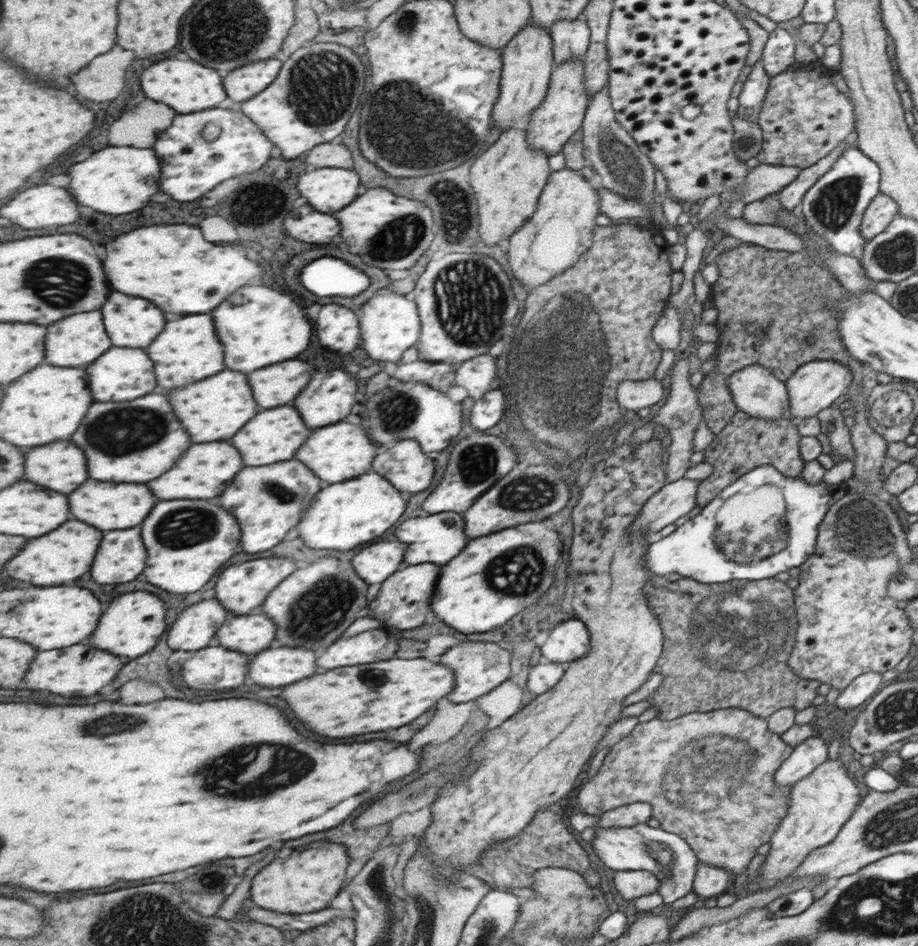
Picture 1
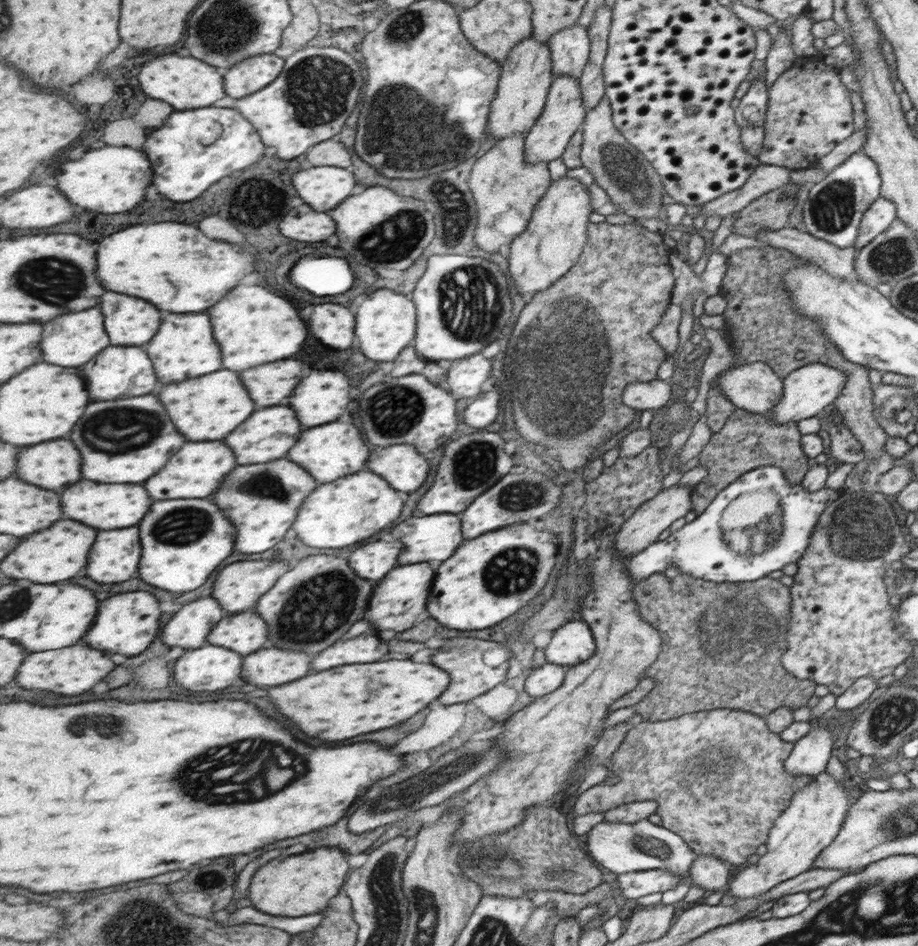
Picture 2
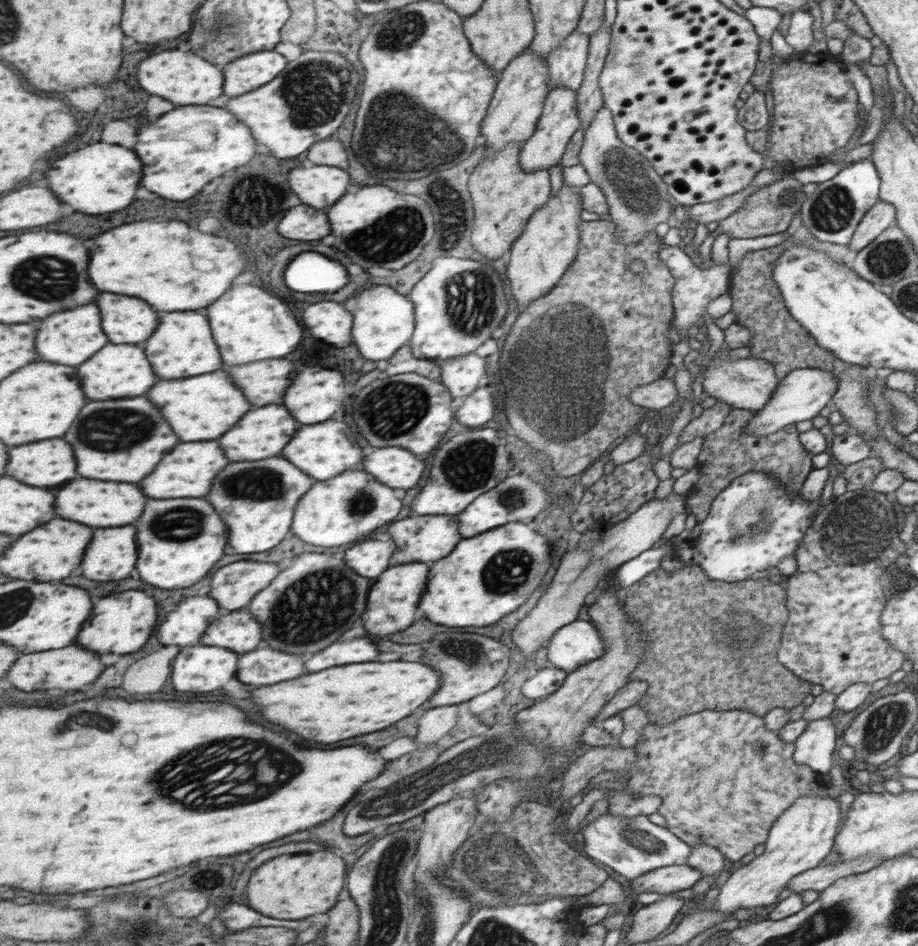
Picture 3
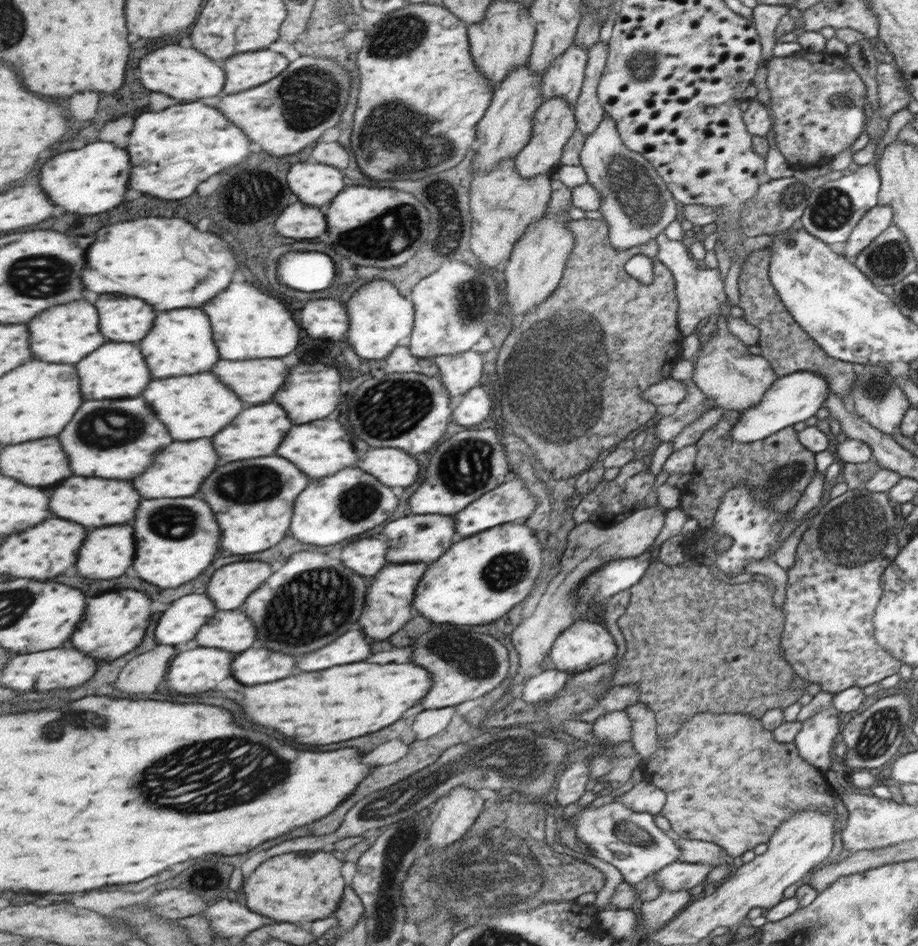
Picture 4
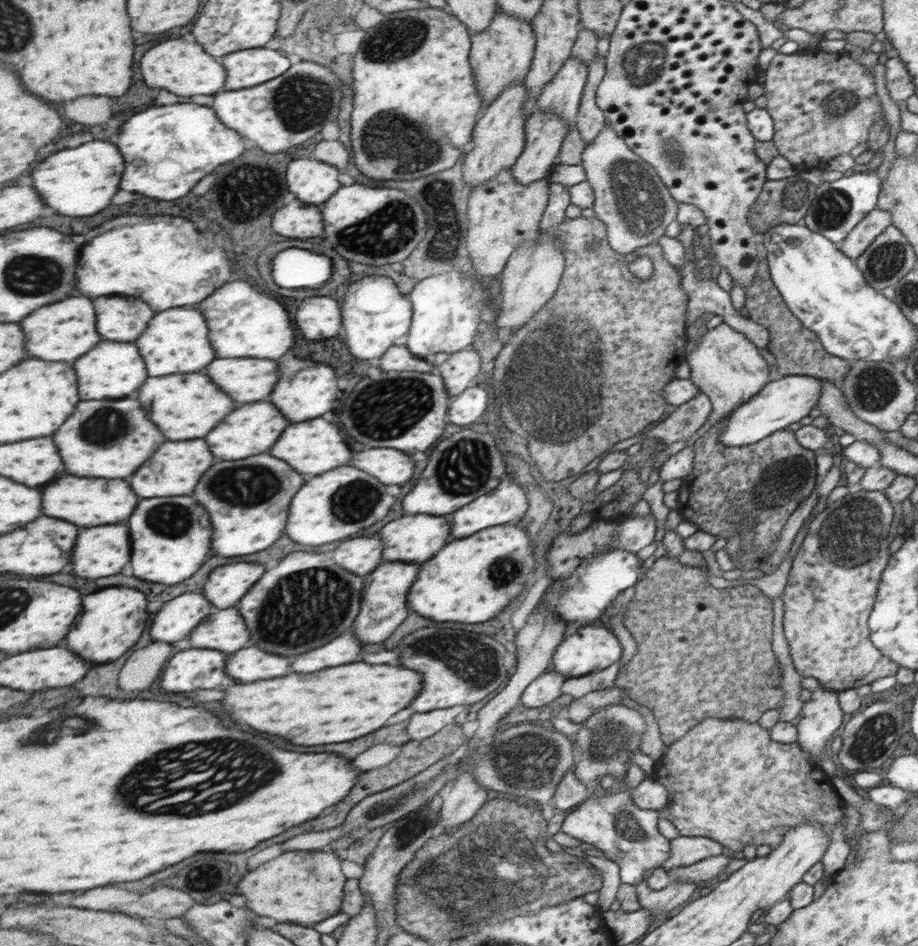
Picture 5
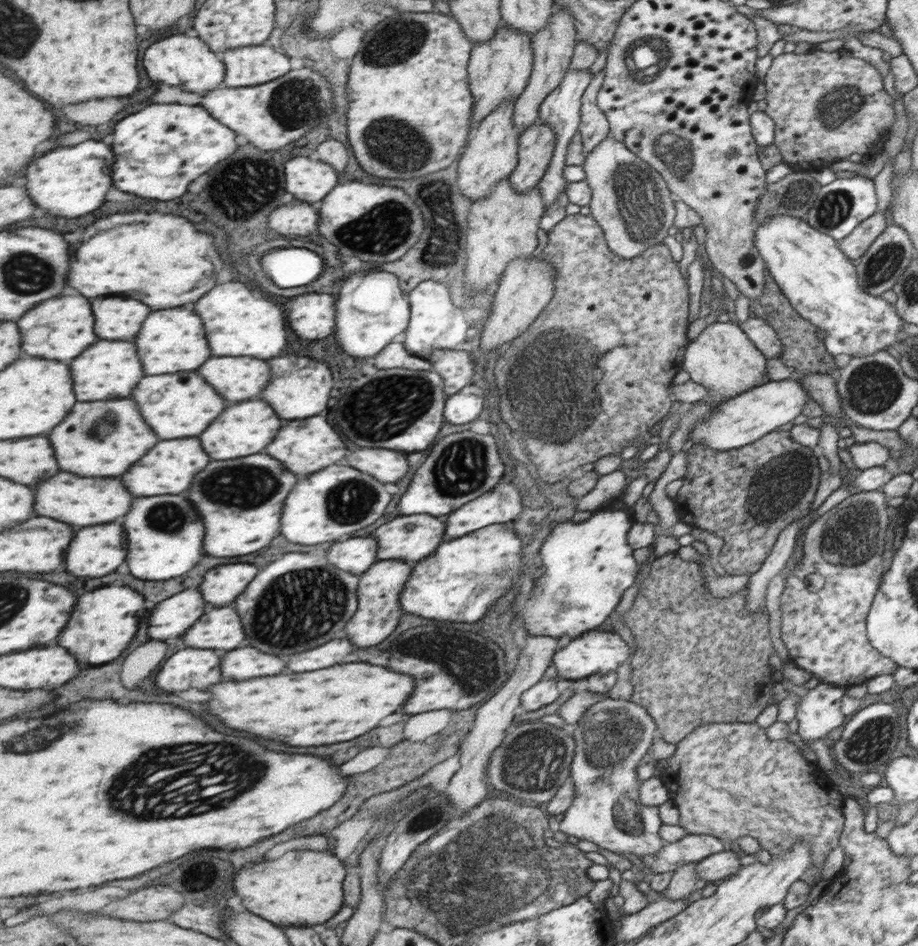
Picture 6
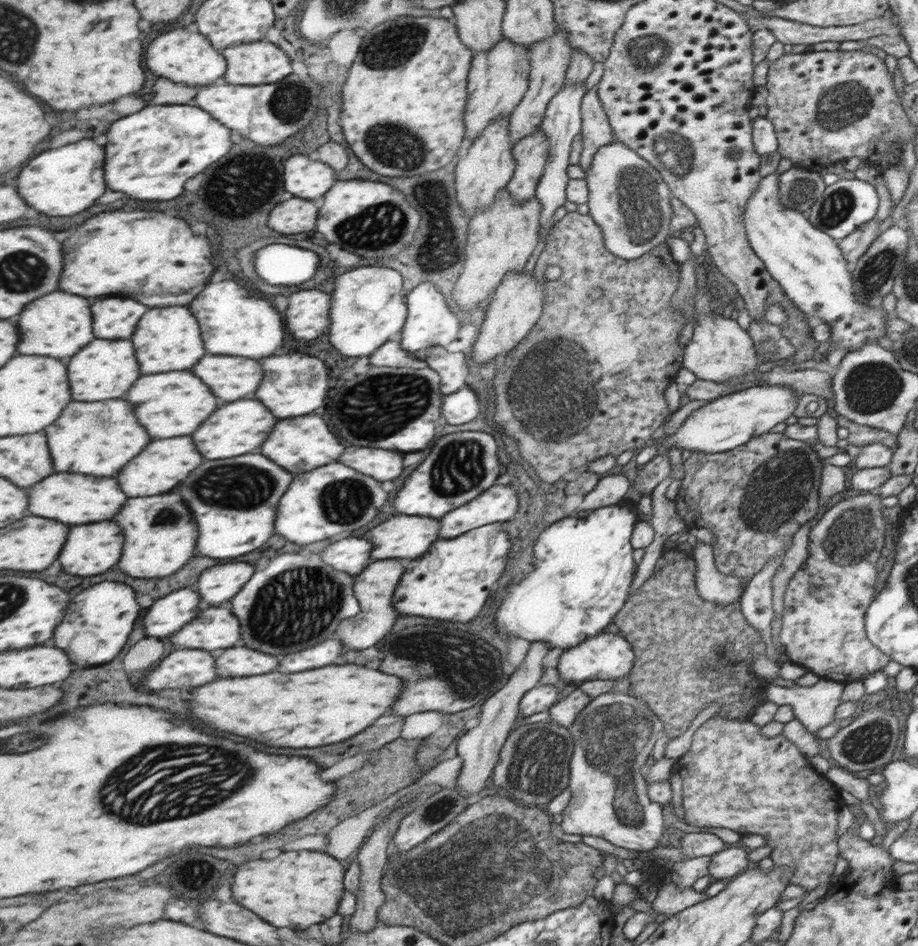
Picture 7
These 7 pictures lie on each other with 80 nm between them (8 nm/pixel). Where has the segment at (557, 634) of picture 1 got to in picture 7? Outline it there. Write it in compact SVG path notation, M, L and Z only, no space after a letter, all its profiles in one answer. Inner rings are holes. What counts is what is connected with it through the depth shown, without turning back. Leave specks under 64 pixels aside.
M615 630L591 637L572 649L565 649L558 659L558 673L565 684L581 684L591 680L611 680L629 678L634 654L628 639Z

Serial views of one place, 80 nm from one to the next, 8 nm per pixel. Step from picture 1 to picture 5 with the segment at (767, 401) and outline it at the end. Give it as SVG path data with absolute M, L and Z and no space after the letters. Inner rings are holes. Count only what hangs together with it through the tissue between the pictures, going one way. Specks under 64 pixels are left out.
M726 323L709 329L699 344L695 344L693 351L686 355L686 362L690 366L690 381L710 400L712 411L705 422L685 440L684 447L691 446L713 423L755 397L769 382L769 368L757 354L755 346Z

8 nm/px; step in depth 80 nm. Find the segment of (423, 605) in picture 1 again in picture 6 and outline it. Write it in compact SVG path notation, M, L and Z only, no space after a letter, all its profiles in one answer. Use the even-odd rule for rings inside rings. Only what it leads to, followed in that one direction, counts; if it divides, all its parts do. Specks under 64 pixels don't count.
M402 560L378 561L369 574L361 576L361 606L359 612L355 614L353 622L349 622L349 638L353 644L361 648L369 648L375 644L381 644L387 640L393 630L397 628L397 620L401 622L403 618L403 608L401 608L401 594L404 592L409 578L411 578L413 568L405 564Z

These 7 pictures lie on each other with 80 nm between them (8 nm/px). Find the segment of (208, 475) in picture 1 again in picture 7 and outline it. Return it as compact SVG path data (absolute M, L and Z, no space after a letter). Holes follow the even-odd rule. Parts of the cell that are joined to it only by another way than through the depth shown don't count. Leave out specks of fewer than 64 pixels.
M191 436L155 440L155 442L151 442L151 446L147 446L139 454L139 458L129 462L129 466L125 466L125 470L121 470L119 482L121 482L121 488L125 490L125 494L129 494L131 498L165 494L165 492L171 492L181 482L185 482L185 478L189 478L189 474L193 470L197 470L203 464L203 460L205 458L197 450L195 440Z

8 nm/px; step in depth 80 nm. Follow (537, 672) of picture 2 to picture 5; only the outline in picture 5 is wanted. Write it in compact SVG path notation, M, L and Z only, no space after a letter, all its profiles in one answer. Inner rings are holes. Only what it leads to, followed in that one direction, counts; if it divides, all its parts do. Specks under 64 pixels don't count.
M556 670L539 676L523 693L521 704L535 711L539 706L557 700L563 694L563 682L567 679L567 676Z

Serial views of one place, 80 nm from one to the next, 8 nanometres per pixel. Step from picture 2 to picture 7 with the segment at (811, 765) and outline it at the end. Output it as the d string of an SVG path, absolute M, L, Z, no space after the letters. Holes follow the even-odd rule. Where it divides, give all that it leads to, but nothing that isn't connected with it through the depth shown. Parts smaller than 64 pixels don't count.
M820 680L808 688L796 684L791 688L770 685L766 693L768 699L778 705L791 705L794 718L814 734L836 721L834 714L844 688L844 684Z

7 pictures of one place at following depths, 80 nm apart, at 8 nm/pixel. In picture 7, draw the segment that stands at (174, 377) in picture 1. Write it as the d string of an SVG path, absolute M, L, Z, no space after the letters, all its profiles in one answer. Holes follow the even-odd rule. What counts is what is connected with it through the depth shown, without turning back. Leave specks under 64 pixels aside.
M171 306L171 308L155 308L145 314L137 334L133 336L137 346L137 358L141 362L143 374L159 374L173 370L189 370L205 356L205 342L201 338L201 328L197 318L187 306Z

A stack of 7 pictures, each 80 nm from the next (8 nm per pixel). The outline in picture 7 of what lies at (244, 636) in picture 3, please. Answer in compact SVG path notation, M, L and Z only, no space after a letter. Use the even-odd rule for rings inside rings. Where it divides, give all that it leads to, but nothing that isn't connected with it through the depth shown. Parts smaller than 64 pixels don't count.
M209 608L199 614L185 630L173 636L173 642L185 648L219 650L233 648L241 640L241 622L229 608Z

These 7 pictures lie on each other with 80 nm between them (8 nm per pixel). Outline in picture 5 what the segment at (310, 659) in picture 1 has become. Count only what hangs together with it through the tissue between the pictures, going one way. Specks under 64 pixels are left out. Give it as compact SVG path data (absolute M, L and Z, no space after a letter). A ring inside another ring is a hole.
M253 646L233 654L227 670L229 676L237 678L239 682L257 682L287 676L291 672L291 660L279 654L267 654L265 650Z

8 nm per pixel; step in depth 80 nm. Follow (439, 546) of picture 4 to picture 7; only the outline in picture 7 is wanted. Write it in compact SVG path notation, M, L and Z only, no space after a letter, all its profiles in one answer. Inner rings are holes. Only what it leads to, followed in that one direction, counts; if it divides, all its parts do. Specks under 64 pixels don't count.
M395 516L373 528L367 538L373 542L373 561L391 558L421 558L439 540L441 520Z

